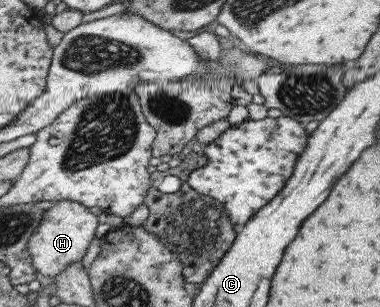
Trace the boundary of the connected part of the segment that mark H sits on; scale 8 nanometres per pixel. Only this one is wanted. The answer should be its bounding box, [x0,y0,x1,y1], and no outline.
[26,200,97,277]

